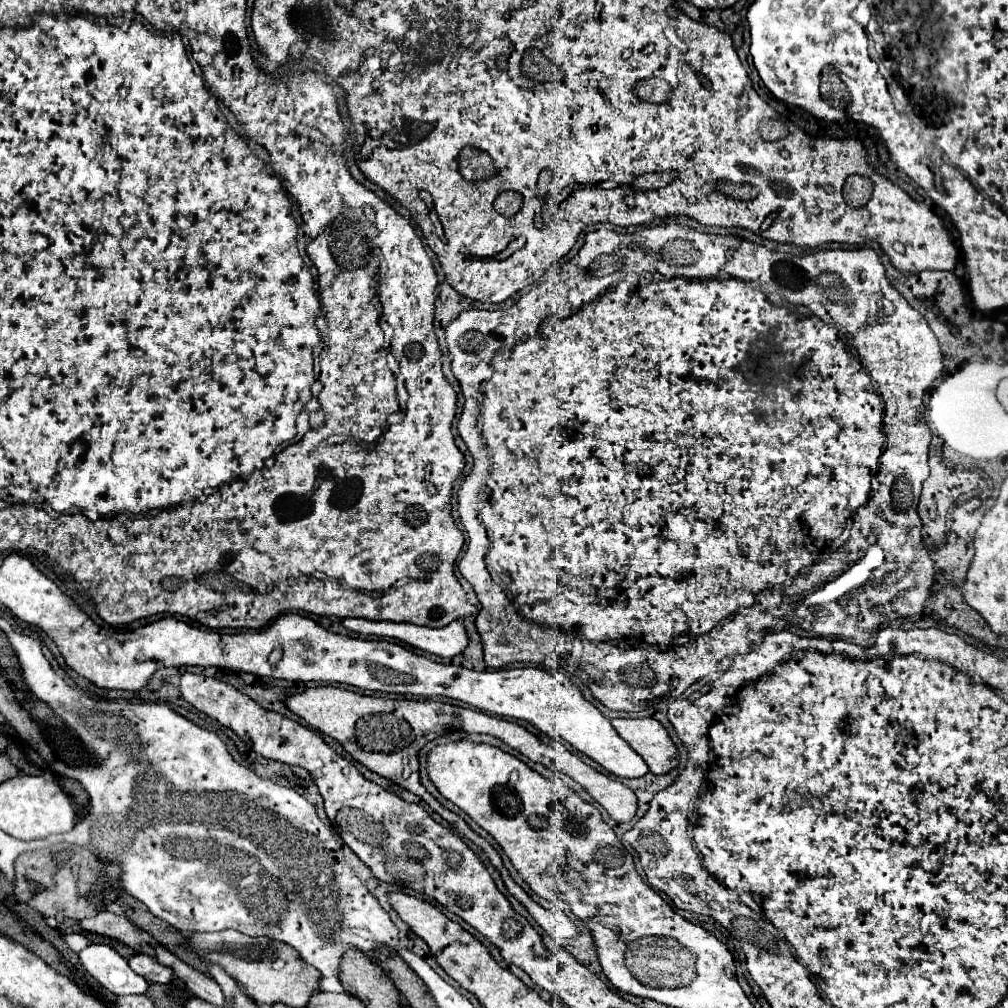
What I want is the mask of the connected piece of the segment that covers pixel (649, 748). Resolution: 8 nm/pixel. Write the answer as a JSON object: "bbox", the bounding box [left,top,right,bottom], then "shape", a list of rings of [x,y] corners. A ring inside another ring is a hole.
{"bbox":[611,718,677,774],"shape":[[[655,718],[611,720],[617,734],[641,754],[653,774],[667,774],[677,766],[677,748],[671,742],[665,726]]]}

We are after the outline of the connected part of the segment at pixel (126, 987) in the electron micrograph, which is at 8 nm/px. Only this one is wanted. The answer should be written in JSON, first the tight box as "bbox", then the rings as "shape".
{"bbox":[79,944,149,994],"shape":[[[89,944],[79,952],[83,968],[113,994],[143,994],[149,986],[145,978],[135,974],[127,960],[105,944]]]}

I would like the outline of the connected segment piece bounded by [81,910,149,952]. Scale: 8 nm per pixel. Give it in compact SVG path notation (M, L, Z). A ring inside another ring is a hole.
M107 910L93 918L81 920L81 928L87 932L95 932L95 934L119 940L119 942L127 944L129 948L133 948L135 952L143 952L143 946L149 940L147 934L143 934L137 926L127 922L125 916L117 916Z

